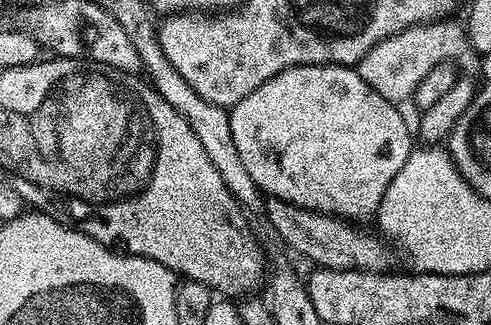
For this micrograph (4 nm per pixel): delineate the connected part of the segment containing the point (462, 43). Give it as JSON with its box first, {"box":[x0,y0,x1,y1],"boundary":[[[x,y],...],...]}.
{"box":[357,16,469,104],"boundary":[[[448,16],[437,22],[426,22],[424,26],[411,26],[405,32],[397,32],[397,36],[389,36],[381,40],[365,57],[357,63],[361,80],[377,92],[377,96],[385,96],[385,100],[396,104],[414,99],[417,84],[425,80],[425,75],[437,64],[454,63],[455,58],[463,58],[469,54],[467,45],[467,28],[462,21],[454,22],[454,17]]]}

